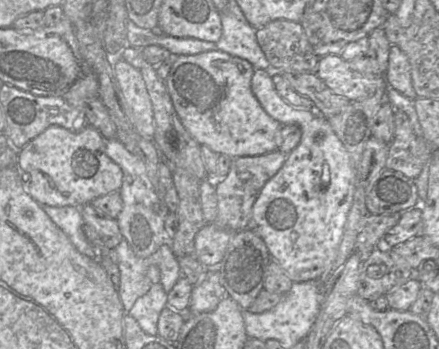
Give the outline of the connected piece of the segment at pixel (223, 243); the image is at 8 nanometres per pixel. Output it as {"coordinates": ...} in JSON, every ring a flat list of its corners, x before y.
{"coordinates":[[214,224,205,225,195,236,191,256,208,267,217,267,224,256,233,232]]}

